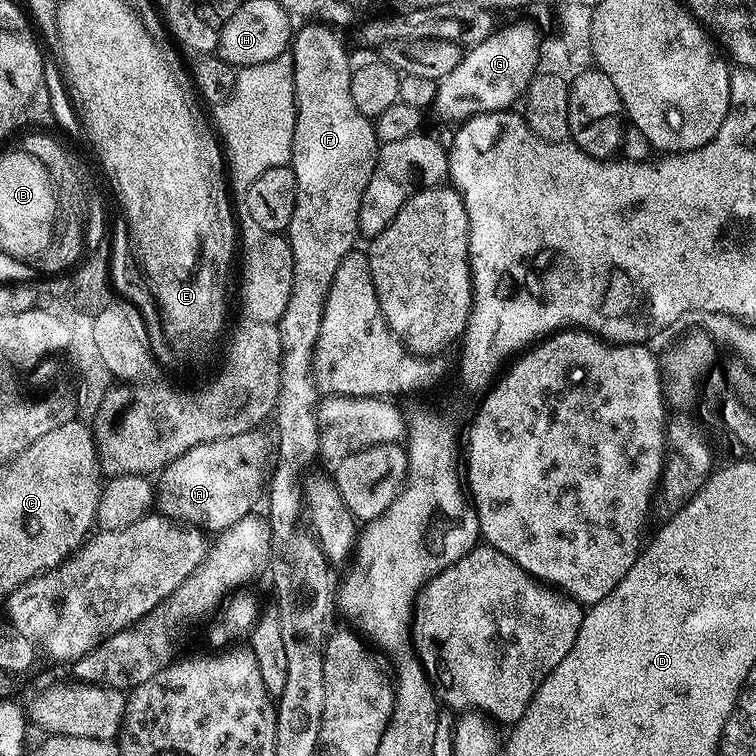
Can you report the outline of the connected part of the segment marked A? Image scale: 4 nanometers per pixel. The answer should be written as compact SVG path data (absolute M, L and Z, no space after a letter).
M263 431L234 434L230 438L218 438L214 442L206 442L186 450L176 460L172 460L159 473L158 483L154 488L154 500L159 511L173 520L197 525L212 534L219 534L225 528L234 526L238 518L253 515L256 503L261 503L266 492L266 481L270 476L270 457L274 448L263 436Z

